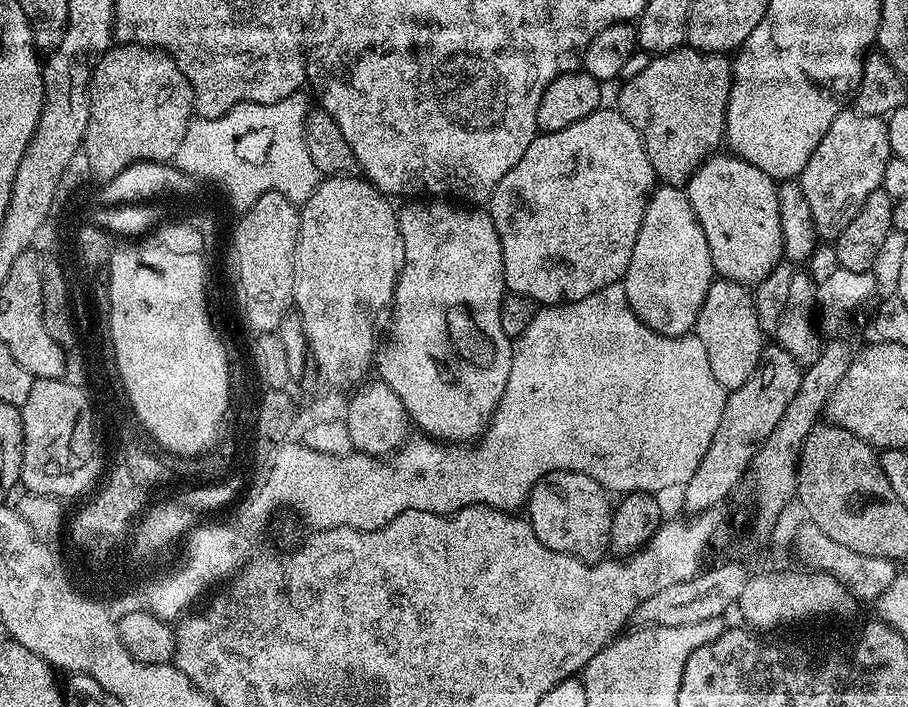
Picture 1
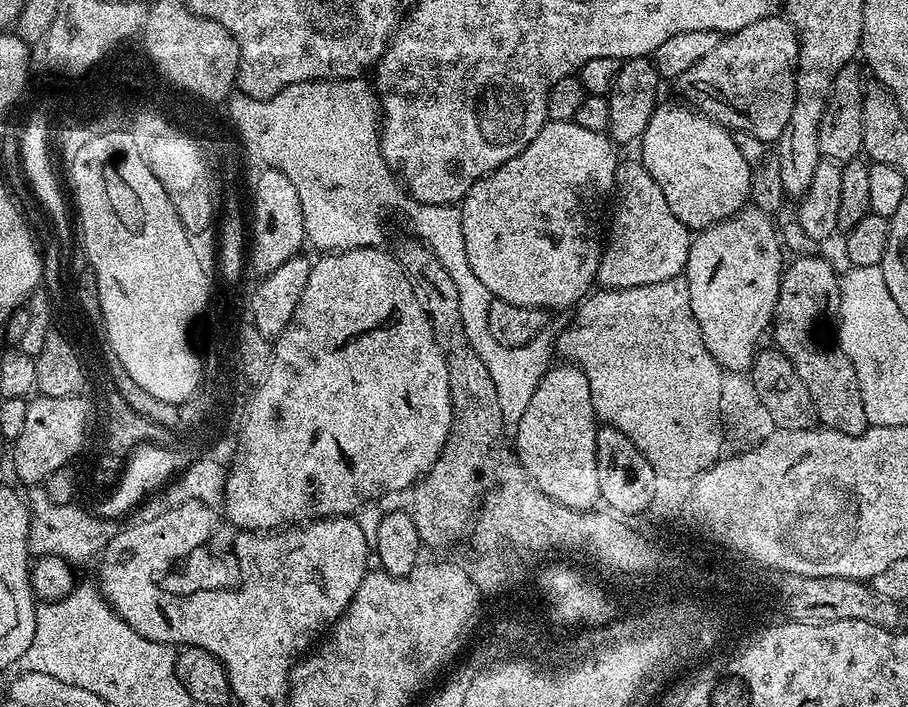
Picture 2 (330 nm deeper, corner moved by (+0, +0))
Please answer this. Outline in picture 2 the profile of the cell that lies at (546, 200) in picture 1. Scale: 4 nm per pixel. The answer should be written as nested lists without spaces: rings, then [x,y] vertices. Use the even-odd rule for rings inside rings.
[[[545,122],[526,150],[474,182],[458,205],[462,238],[466,238],[466,258],[470,258],[470,267],[482,286],[497,300],[527,308],[572,310],[593,291],[602,251],[600,223],[606,220],[604,192],[611,193],[616,187],[618,148],[605,133],[604,137],[580,123]]]

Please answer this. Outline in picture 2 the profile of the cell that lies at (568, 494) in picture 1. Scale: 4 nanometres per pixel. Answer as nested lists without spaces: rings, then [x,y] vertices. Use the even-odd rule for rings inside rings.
[[[560,362],[549,367],[538,382],[538,390],[526,405],[526,414],[514,430],[514,447],[521,466],[540,492],[567,508],[592,510],[601,503],[598,490],[598,462],[596,461],[596,429],[598,421],[592,405],[590,382],[580,367],[571,362]]]

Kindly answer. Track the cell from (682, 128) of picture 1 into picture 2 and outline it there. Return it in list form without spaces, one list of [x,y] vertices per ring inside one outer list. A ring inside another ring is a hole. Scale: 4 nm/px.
[[[769,14],[754,26],[725,35],[706,58],[698,58],[674,81],[674,88],[695,111],[717,120],[733,133],[745,132],[765,142],[776,142],[794,110],[799,54],[800,38],[792,21]]]

